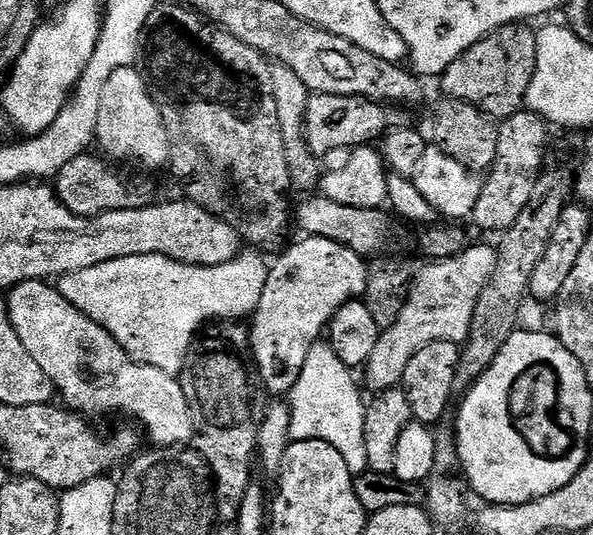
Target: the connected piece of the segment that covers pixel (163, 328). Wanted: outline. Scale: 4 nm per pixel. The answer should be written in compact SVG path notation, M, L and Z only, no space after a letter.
M158 254L114 258L110 262L90 266L81 272L61 276L58 280L58 289L77 310L98 326L104 327L132 360L157 367L170 376L176 376L185 367L194 337L205 325L221 320L225 315L244 318L255 309L256 303L259 302L256 299L256 284L260 284L260 268L256 268L256 265L257 262L244 264L244 254L225 264L216 265L216 284L220 284L220 304L216 304L216 292L212 292L212 312L208 312L208 288L216 288L216 284L208 284L208 272L204 272L207 266L184 264L182 261L171 260Z

